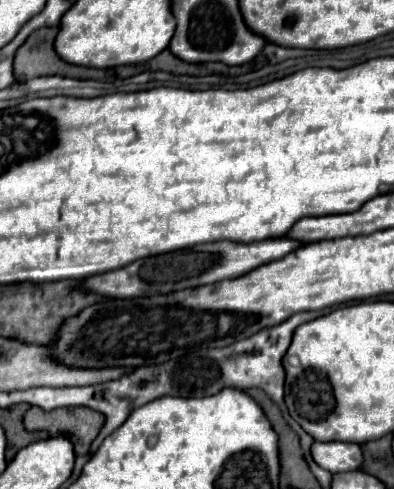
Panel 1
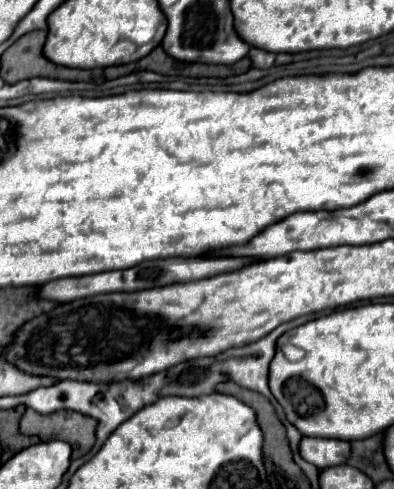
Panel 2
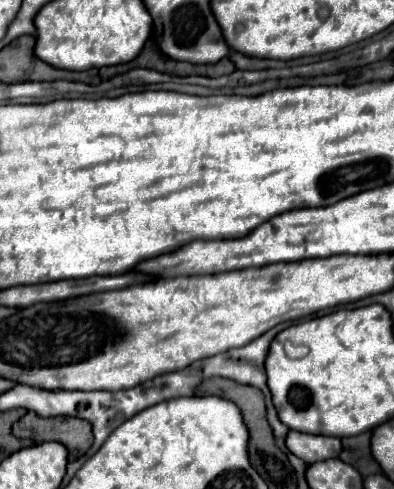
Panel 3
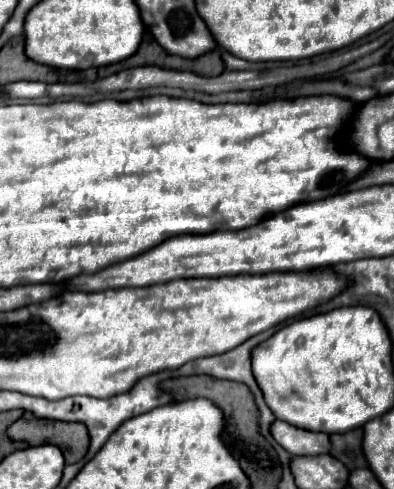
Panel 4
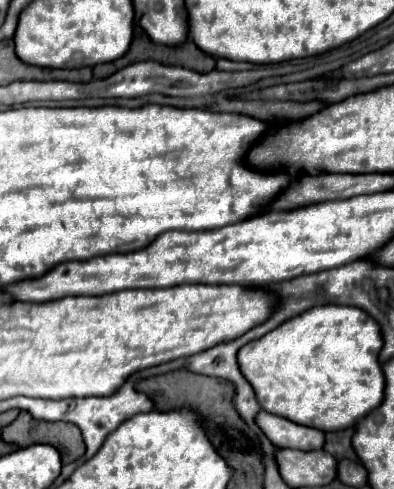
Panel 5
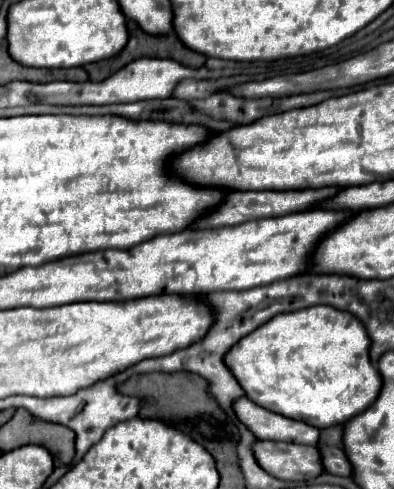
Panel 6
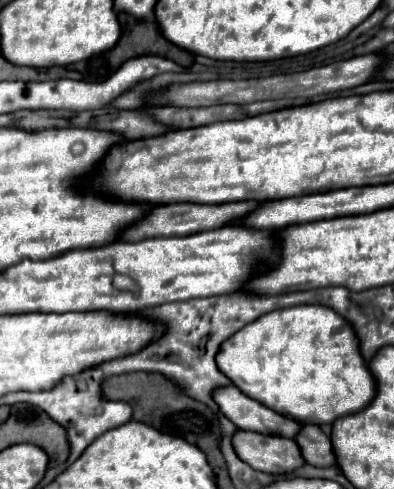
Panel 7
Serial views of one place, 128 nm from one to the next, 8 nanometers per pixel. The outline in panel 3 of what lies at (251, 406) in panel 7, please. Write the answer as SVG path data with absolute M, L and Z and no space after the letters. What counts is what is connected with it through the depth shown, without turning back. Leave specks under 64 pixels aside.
M290 430L284 442L286 442L286 448L306 464L336 458L342 450L340 440L336 440L334 436L312 436L296 430Z

